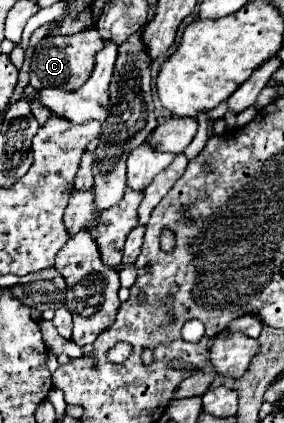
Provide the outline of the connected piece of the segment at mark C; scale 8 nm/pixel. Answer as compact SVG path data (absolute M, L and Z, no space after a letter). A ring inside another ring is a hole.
M96 28L84 30L74 36L46 36L40 40L36 54L32 58L30 84L34 88L60 88L60 90L78 90L90 78L94 68L94 56L104 48L104 40L100 38Z

